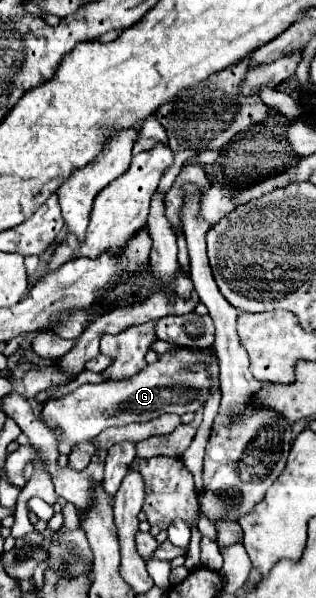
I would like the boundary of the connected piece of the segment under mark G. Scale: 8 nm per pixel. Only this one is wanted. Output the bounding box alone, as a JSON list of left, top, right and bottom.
[39,350,209,446]

